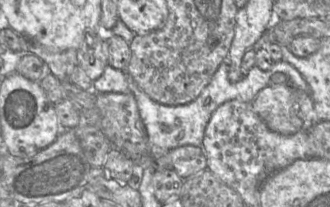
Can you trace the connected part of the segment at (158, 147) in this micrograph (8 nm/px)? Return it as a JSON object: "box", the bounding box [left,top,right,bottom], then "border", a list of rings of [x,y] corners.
{"box":[126,60,311,158],"border":[[[283,60],[274,63],[268,71],[263,71],[258,66],[253,66],[236,83],[229,81],[228,70],[229,66],[222,62],[210,82],[195,100],[188,104],[177,106],[163,105],[154,101],[137,86],[128,73],[126,74],[129,89],[136,100],[141,120],[147,131],[149,153],[152,157],[160,158],[165,156],[168,151],[180,146],[191,145],[202,148],[205,129],[214,111],[225,102],[231,100],[251,103],[256,95],[269,85],[270,78],[275,73],[285,74],[290,84],[311,95],[310,87],[303,76],[295,67]]]}

